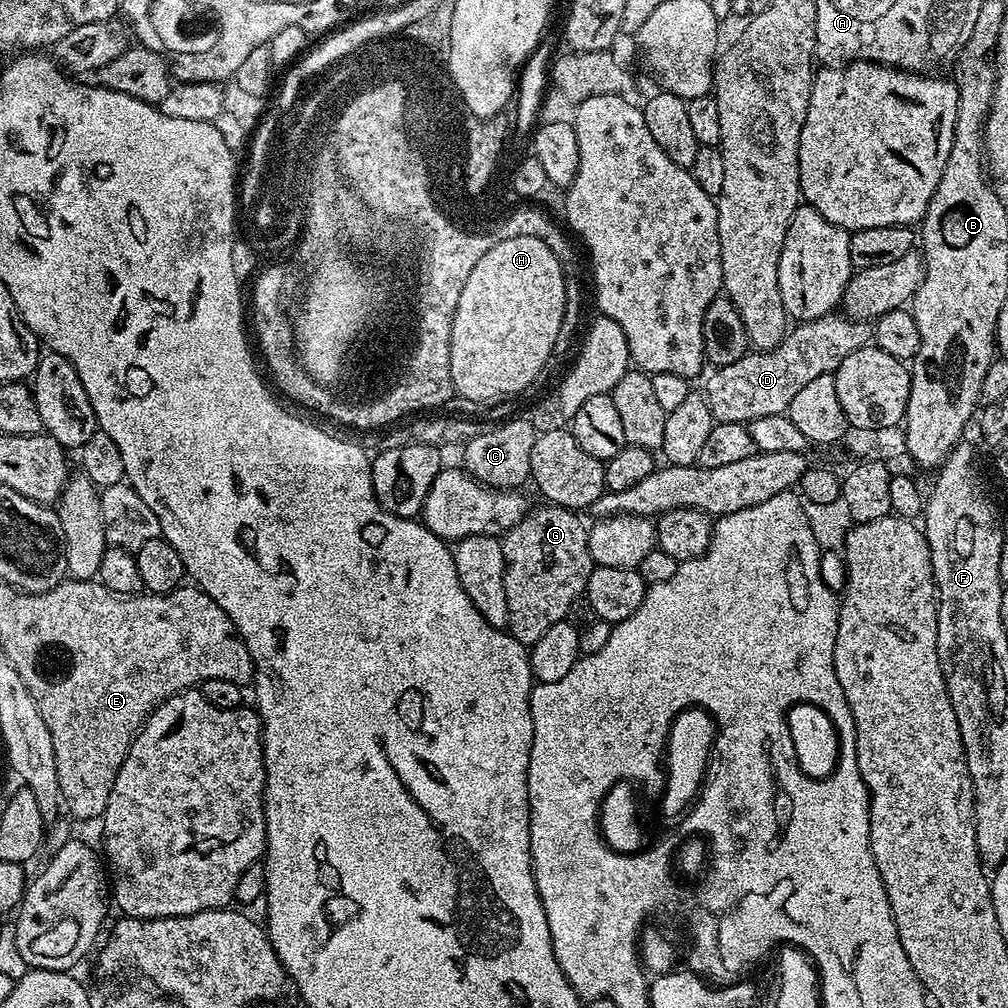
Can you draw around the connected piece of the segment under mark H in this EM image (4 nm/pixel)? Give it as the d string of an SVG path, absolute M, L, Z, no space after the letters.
M538 237L498 242L474 261L458 298L458 310L454 310L450 376L457 397L488 404L530 387L548 359L553 359L567 292L559 258Z

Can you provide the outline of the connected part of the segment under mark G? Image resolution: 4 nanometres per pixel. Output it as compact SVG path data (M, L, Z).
M545 503L544 508L533 507L522 517L508 532L503 533L499 537L502 546L502 554L504 555L504 585L506 586L506 610L508 611L507 633L512 637L515 643L521 646L531 646L538 642L538 638L542 638L542 634L546 634L546 630L550 630L550 626L554 626L558 622L568 620L568 611L570 606L579 597L585 595L588 587L588 579L594 567L590 558L590 546L588 545L588 529L587 523L583 524L579 520L577 513L570 508L560 508L556 504Z

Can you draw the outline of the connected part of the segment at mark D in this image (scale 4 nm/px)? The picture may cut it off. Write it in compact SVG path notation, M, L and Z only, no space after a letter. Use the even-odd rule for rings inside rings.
M840 314L797 323L776 348L768 352L749 351L738 358L738 362L730 362L730 366L713 371L708 385L702 388L708 397L713 421L717 424L747 424L754 418L766 418L766 414L787 413L790 402L794 402L794 394L798 394L802 386L808 385L814 378L833 375L849 354L865 347L869 340L867 323L847 319Z

